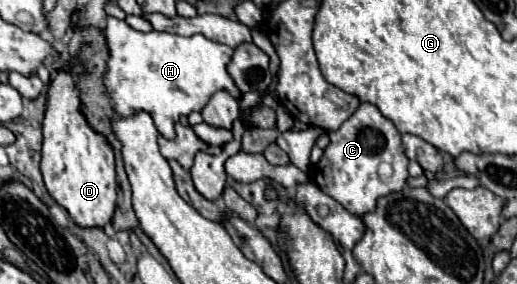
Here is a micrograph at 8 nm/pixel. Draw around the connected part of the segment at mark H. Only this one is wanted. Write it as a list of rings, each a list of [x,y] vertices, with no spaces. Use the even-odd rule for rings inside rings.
[[[107,17],[107,43],[111,57],[105,85],[117,115],[129,117],[137,115],[137,111],[145,111],[153,117],[157,131],[167,139],[175,137],[175,121],[181,115],[199,111],[215,91],[227,89],[235,99],[241,99],[239,89],[225,69],[233,49],[209,41],[203,35],[181,37],[165,31],[141,33],[121,19]],[[187,41],[193,41],[193,45]]]

